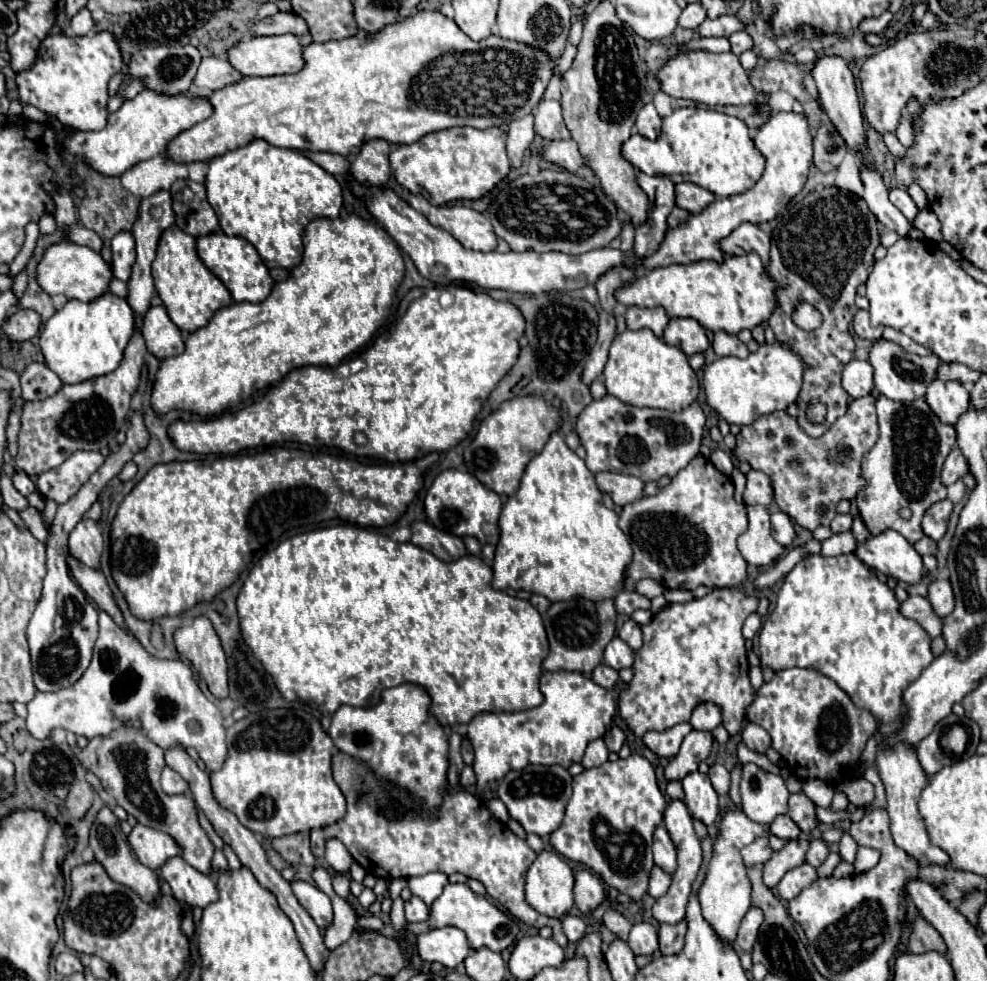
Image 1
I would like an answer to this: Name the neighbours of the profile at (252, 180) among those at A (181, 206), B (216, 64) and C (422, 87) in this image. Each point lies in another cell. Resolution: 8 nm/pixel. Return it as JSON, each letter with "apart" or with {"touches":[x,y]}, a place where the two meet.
{"A":{"touches":[212,207]},"B":"apart","C":{"touches":[253,139]}}

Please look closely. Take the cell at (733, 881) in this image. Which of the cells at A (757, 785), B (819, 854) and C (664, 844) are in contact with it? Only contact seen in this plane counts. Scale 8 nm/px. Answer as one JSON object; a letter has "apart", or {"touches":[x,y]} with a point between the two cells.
{"A":{"touches":[752,819]},"B":"apart","C":"apart"}

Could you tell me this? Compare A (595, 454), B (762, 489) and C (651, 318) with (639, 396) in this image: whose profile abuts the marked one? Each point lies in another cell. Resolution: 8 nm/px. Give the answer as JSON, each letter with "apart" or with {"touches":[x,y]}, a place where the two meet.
{"A":{"touches":[649,407]},"B":"apart","C":{"touches":[648,329]}}

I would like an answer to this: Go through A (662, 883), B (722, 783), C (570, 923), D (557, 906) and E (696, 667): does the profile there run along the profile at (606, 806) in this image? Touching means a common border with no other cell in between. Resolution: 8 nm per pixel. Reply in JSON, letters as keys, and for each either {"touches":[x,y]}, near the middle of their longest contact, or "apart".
{"A":{"touches":[648,879]},"B":"apart","C":"apart","D":{"touches":[558,853]},"E":"apart"}

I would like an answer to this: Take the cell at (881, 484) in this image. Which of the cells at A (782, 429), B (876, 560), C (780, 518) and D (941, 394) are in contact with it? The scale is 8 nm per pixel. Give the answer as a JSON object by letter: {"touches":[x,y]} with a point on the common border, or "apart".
{"A":{"touches":[868,451]},"B":{"touches":[898,533]},"C":"apart","D":{"touches":[936,415]}}

